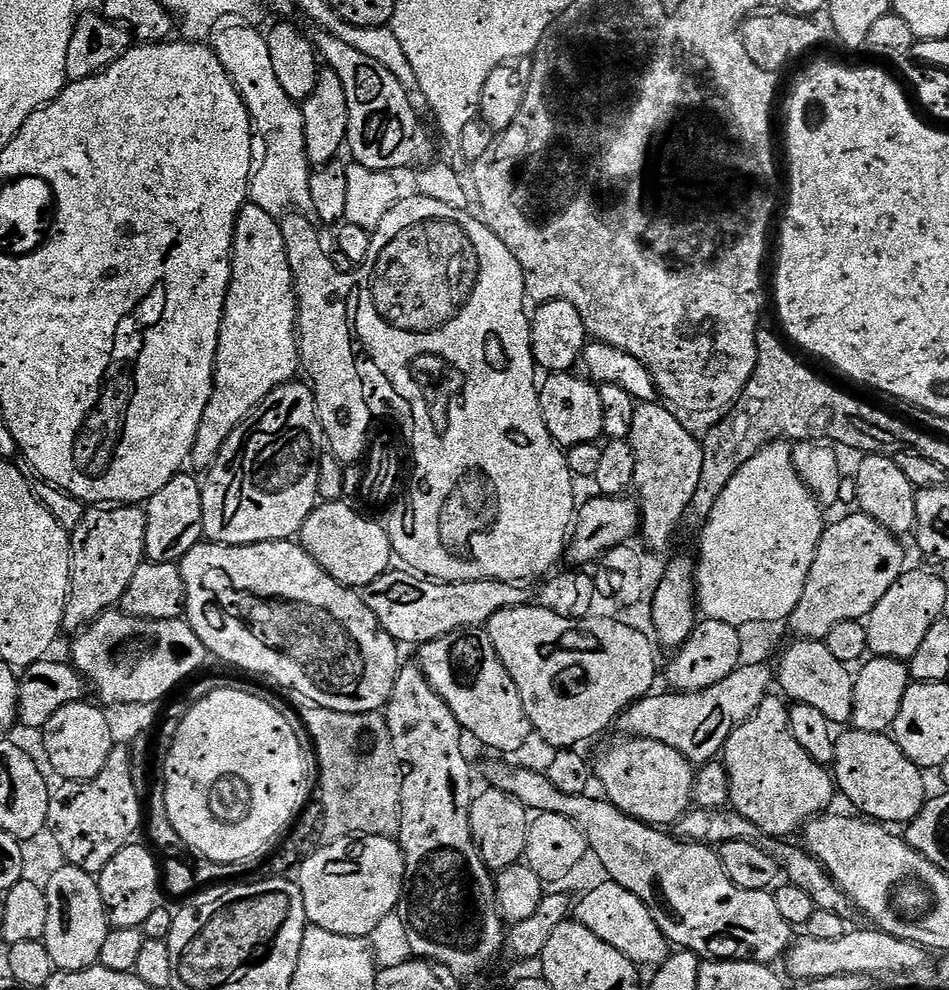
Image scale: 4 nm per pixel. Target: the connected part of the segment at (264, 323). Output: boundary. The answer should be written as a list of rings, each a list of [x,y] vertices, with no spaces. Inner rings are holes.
[[[245,203],[244,209],[238,214],[236,219],[236,239],[232,241],[232,281],[228,287],[226,294],[226,302],[224,303],[224,317],[220,323],[220,337],[218,338],[218,350],[216,351],[216,369],[212,375],[212,393],[210,394],[210,402],[206,402],[206,410],[202,413],[202,422],[198,422],[198,434],[194,438],[194,446],[192,447],[192,455],[190,457],[191,467],[207,470],[214,466],[214,462],[218,458],[218,454],[222,450],[222,446],[226,446],[226,438],[230,438],[230,434],[234,434],[234,430],[241,424],[245,416],[251,416],[259,404],[265,400],[267,396],[278,386],[283,384],[291,384],[297,379],[296,371],[299,373],[302,368],[300,358],[300,342],[298,339],[298,305],[296,303],[296,285],[292,282],[292,271],[290,270],[290,262],[288,261],[288,251],[286,250],[286,242],[282,238],[282,230],[280,229],[280,220],[272,217],[273,213],[269,209],[261,206],[259,203]]]

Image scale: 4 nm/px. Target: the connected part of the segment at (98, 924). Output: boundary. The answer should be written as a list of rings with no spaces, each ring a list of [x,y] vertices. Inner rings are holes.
[[[64,866],[46,880],[44,893],[48,909],[42,942],[50,950],[50,958],[57,969],[62,972],[80,972],[84,968],[97,967],[106,934],[110,931],[97,877],[81,868]]]

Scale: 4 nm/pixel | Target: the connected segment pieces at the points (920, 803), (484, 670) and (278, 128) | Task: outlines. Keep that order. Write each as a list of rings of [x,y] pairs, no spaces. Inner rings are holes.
[[[844,730],[848,732],[839,733],[836,736],[836,758],[834,761],[834,783],[838,789],[839,795],[845,796],[854,807],[857,808],[857,813],[863,814],[869,821],[879,822],[885,826],[893,826],[892,824],[900,824],[899,826],[907,826],[911,820],[924,809],[926,803],[926,795],[924,796],[924,776],[922,769],[913,762],[910,758],[906,758],[904,751],[896,745],[895,739],[891,735],[883,732],[857,732],[855,730]]]
[[[461,630],[451,632],[429,644],[419,645],[418,666],[430,686],[450,706],[461,729],[481,740],[496,752],[516,752],[528,736],[533,735],[532,724],[526,718],[518,686],[510,678],[506,666],[498,658],[487,631]]]
[[[227,28],[211,37],[210,48],[240,91],[252,116],[255,135],[264,139],[264,148],[268,151],[264,165],[255,169],[255,183],[260,183],[264,188],[271,184],[276,188],[307,185],[310,168],[304,155],[304,114],[301,105],[290,99],[274,75],[274,65],[268,61],[267,35],[263,31],[255,32],[252,28]]]

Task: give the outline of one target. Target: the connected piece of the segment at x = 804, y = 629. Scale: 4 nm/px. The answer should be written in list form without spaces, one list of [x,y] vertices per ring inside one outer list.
[[[853,511],[853,516],[844,516],[827,525],[818,542],[818,550],[814,554],[814,566],[810,566],[810,574],[806,578],[806,590],[802,590],[802,598],[798,598],[798,606],[794,606],[788,617],[787,627],[792,627],[792,636],[805,640],[827,641],[830,630],[838,626],[838,622],[851,620],[863,621],[882,602],[882,594],[894,586],[894,582],[906,570],[904,564],[904,548],[899,539],[886,531],[874,518],[863,512]]]

